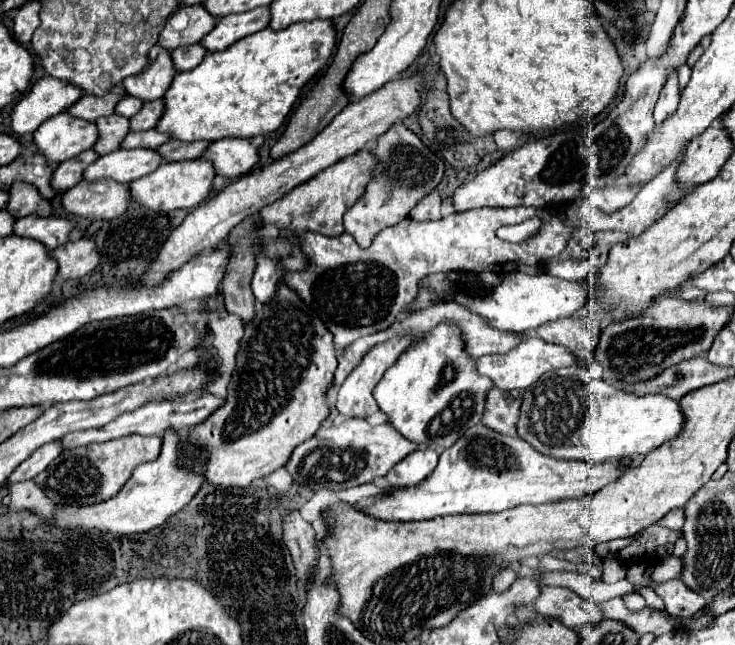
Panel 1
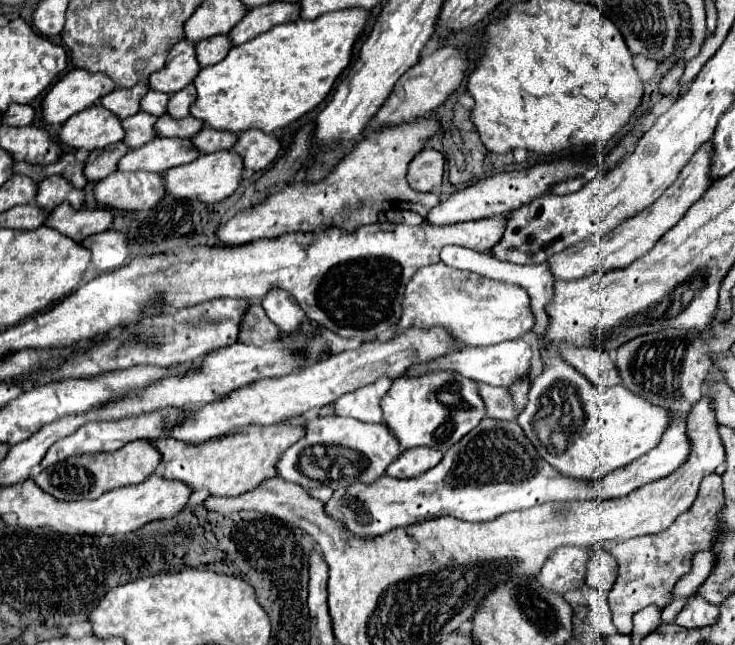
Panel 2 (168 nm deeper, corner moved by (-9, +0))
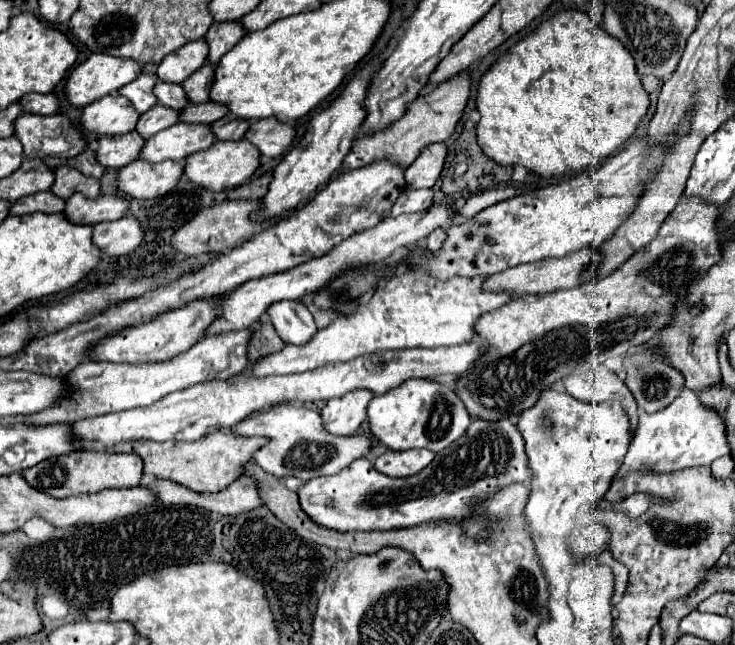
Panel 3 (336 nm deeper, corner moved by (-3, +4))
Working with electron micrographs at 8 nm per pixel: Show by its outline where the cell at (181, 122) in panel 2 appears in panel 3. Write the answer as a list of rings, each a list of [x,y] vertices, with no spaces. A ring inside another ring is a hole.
[[[203,102],[203,104],[189,104],[187,108],[179,110],[179,120],[181,122],[197,122],[197,124],[211,124],[219,118],[223,118],[227,110],[223,106],[217,106],[213,102]]]

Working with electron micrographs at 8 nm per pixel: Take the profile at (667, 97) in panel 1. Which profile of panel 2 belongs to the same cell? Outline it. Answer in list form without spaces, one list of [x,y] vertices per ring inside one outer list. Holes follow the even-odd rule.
[[[685,60],[679,62],[673,70],[669,70],[669,72],[665,74],[665,78],[661,80],[661,84],[659,84],[659,88],[663,90],[663,94],[665,94],[667,98],[671,98],[671,102],[675,102],[675,100],[679,98],[679,78],[681,78],[681,74],[683,74],[683,68],[685,68]]]

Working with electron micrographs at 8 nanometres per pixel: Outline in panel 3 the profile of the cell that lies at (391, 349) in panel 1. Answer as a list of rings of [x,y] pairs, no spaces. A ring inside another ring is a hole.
[[[351,390],[341,398],[327,400],[321,410],[323,424],[331,434],[351,436],[367,420],[367,406],[371,400],[371,390]]]

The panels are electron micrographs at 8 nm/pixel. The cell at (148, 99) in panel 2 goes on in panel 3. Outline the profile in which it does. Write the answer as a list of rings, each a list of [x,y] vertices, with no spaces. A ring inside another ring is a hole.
[[[159,82],[153,90],[155,98],[159,104],[169,106],[169,108],[183,108],[187,106],[187,98],[183,98],[183,88],[179,84],[167,84],[167,82]]]

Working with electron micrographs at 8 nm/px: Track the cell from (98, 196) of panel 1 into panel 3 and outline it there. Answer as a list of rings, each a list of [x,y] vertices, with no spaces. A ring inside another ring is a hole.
[[[135,160],[117,170],[117,190],[137,200],[151,200],[167,194],[183,174],[183,162],[149,164]]]

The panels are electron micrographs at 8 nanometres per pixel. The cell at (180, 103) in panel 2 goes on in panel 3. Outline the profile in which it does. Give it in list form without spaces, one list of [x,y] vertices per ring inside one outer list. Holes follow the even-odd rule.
[[[205,62],[197,72],[193,72],[187,82],[183,82],[183,90],[187,94],[187,100],[193,102],[193,104],[199,104],[199,102],[207,102],[207,94],[209,94],[209,84],[211,84],[211,74],[213,74],[215,66]]]

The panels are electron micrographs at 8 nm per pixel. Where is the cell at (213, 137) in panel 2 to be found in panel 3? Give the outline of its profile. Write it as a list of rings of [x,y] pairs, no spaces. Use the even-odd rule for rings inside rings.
[[[225,116],[219,122],[213,122],[209,128],[217,140],[241,140],[247,132],[247,126],[249,122]]]

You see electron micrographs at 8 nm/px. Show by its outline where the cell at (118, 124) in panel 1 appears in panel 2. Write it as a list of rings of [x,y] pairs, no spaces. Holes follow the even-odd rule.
[[[139,112],[131,118],[125,118],[123,120],[123,126],[125,126],[125,144],[129,148],[139,148],[143,144],[147,144],[149,140],[153,140],[157,136],[155,132],[155,122],[157,122],[157,116],[153,114],[147,114],[147,112]]]

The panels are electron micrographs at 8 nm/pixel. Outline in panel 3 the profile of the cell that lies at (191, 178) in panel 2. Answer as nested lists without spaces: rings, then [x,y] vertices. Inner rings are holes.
[[[247,140],[215,142],[211,148],[187,156],[183,174],[189,182],[193,182],[205,190],[223,192],[223,190],[235,188],[239,184],[245,184],[251,178],[251,174],[257,170],[257,166],[259,166],[259,152],[255,150],[255,146],[251,146],[251,142],[247,142]]]

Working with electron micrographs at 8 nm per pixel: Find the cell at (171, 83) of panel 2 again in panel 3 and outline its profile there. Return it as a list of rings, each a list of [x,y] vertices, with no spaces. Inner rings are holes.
[[[195,40],[187,42],[179,50],[167,54],[167,58],[161,60],[157,66],[157,76],[161,82],[171,82],[171,84],[181,84],[185,78],[189,78],[197,68],[203,66],[207,58],[207,42]]]

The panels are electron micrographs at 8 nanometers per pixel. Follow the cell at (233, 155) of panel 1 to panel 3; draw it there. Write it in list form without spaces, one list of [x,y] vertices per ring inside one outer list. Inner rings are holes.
[[[263,118],[257,120],[255,124],[249,126],[245,140],[249,140],[261,156],[267,158],[279,158],[293,142],[295,138],[295,128],[291,124],[281,124],[275,122],[275,118]]]

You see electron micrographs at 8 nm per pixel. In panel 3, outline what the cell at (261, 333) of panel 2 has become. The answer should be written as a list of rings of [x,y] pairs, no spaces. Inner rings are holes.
[[[259,320],[259,324],[253,330],[253,336],[249,338],[247,358],[257,360],[261,356],[267,356],[267,354],[273,354],[273,352],[281,350],[283,346],[285,346],[285,342],[279,338],[279,334],[271,326],[271,322],[269,320]]]

